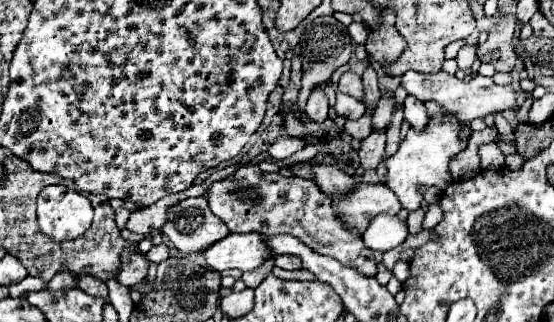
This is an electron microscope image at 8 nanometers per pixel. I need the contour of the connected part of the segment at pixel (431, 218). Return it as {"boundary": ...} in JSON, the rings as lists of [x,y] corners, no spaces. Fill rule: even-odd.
{"boundary":[[[432,203],[424,217],[424,229],[434,229],[440,221],[442,221],[442,209],[438,207],[438,203]]]}

